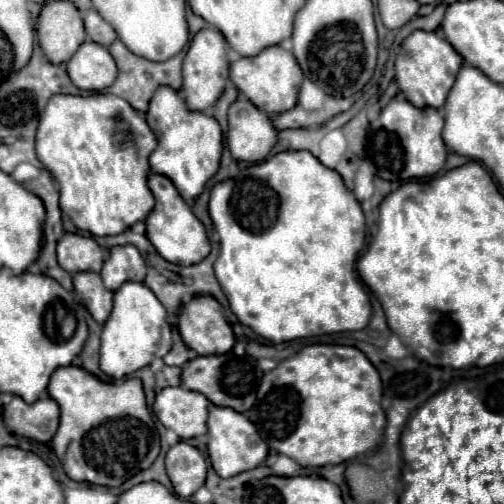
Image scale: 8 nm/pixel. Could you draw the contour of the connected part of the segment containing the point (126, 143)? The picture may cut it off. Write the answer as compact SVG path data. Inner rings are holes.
M57 94L49 100L41 120L39 120L39 128L37 128L37 158L41 160L41 164L53 174L53 178L57 180L59 184L59 190L61 190L61 210L63 214L67 214L73 224L79 228L79 230L87 230L91 232L93 236L109 236L109 234L121 234L123 230L131 228L135 222L139 220L145 220L147 214L151 212L153 208L153 194L151 190L147 188L147 176L149 176L149 154L155 150L157 146L157 138L155 134L151 132L151 128L147 126L147 122L143 118L137 116L139 112L131 108L129 102L125 102L123 98L119 96L113 96L113 94L91 94L91 96L67 96L67 94Z

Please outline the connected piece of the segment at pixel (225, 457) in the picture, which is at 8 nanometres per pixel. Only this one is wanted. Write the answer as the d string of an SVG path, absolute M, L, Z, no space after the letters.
M213 406L209 410L207 426L209 426L207 452L209 452L209 458L211 458L213 470L221 478L229 478L229 476L241 474L245 470L253 470L253 468L261 466L265 462L269 446L261 440L261 436L257 434L257 428L253 428L253 424L243 414L231 410L231 408Z

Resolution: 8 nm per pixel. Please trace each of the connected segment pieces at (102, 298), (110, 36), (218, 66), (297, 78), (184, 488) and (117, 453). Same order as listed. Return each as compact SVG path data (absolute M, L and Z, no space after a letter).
M77 272L73 274L73 286L77 298L87 306L91 316L103 324L113 308L113 294L105 288L101 276L95 272Z
M89 10L83 16L85 20L85 30L87 30L87 38L101 44L101 46L109 46L113 44L113 40L117 40L115 30L99 16L97 10Z
M203 28L193 36L191 46L183 60L183 96L191 110L203 112L211 108L223 94L229 74L229 60L225 52L227 52L227 42L217 28Z
M271 46L253 58L241 58L241 60L233 62L231 64L231 82L259 110L263 110L267 114L279 114L279 112L291 110L297 104L297 94L299 94L299 86L303 82L303 72L291 52L283 50L281 46Z
M177 442L173 448L169 448L165 456L165 468L173 490L181 498L189 498L205 484L207 462L203 454L187 442Z
M65 366L53 372L47 392L61 408L61 424L51 446L71 480L121 486L155 462L159 434L139 378L129 378L123 384L107 384L81 366Z

